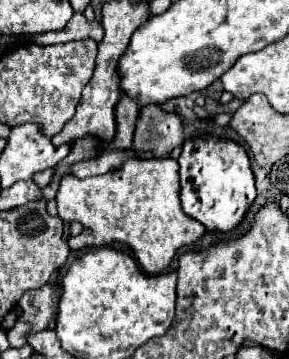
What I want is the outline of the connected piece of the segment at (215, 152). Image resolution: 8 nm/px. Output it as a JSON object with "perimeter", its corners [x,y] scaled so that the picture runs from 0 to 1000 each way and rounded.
{"perimeter":[[[720,382],[713,393],[657,387],[630,404],[616,454],[637,593],[692,616],[727,649],[796,649],[817,638],[886,554],[879,482],[844,409],[754,382]]]}

